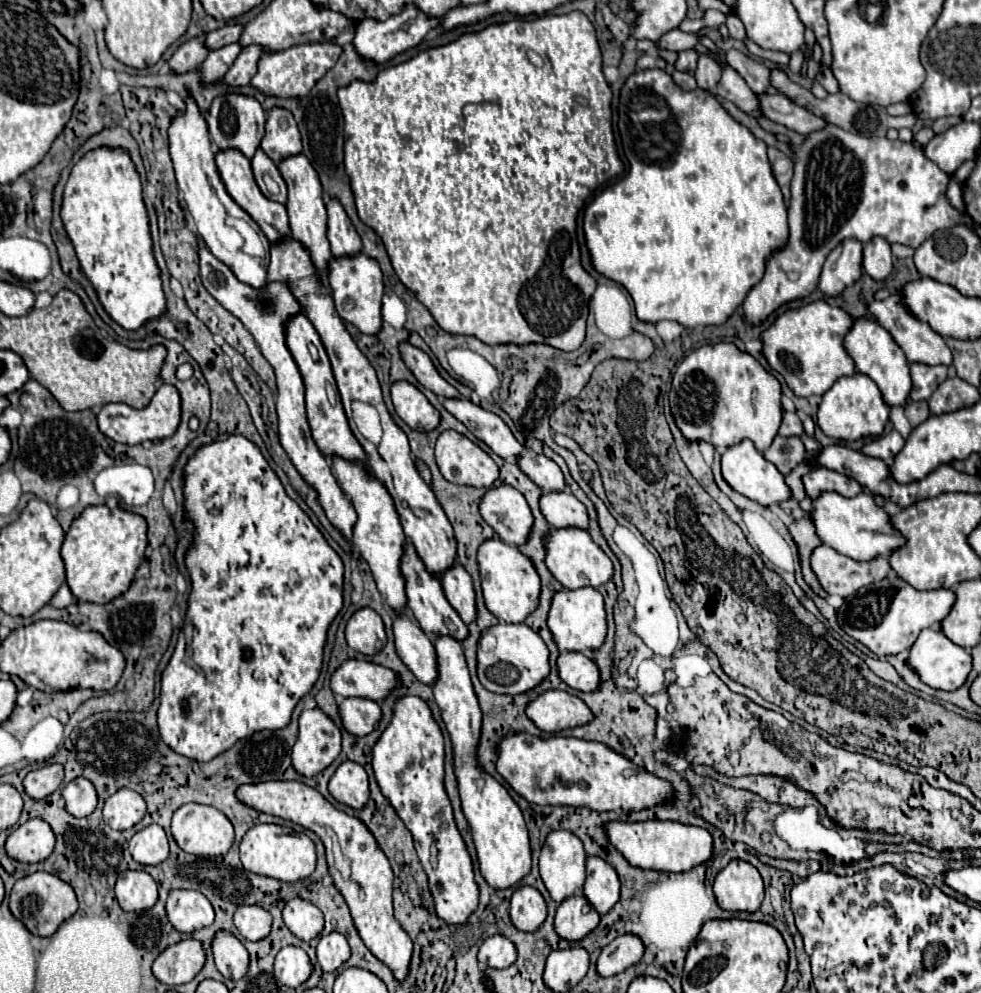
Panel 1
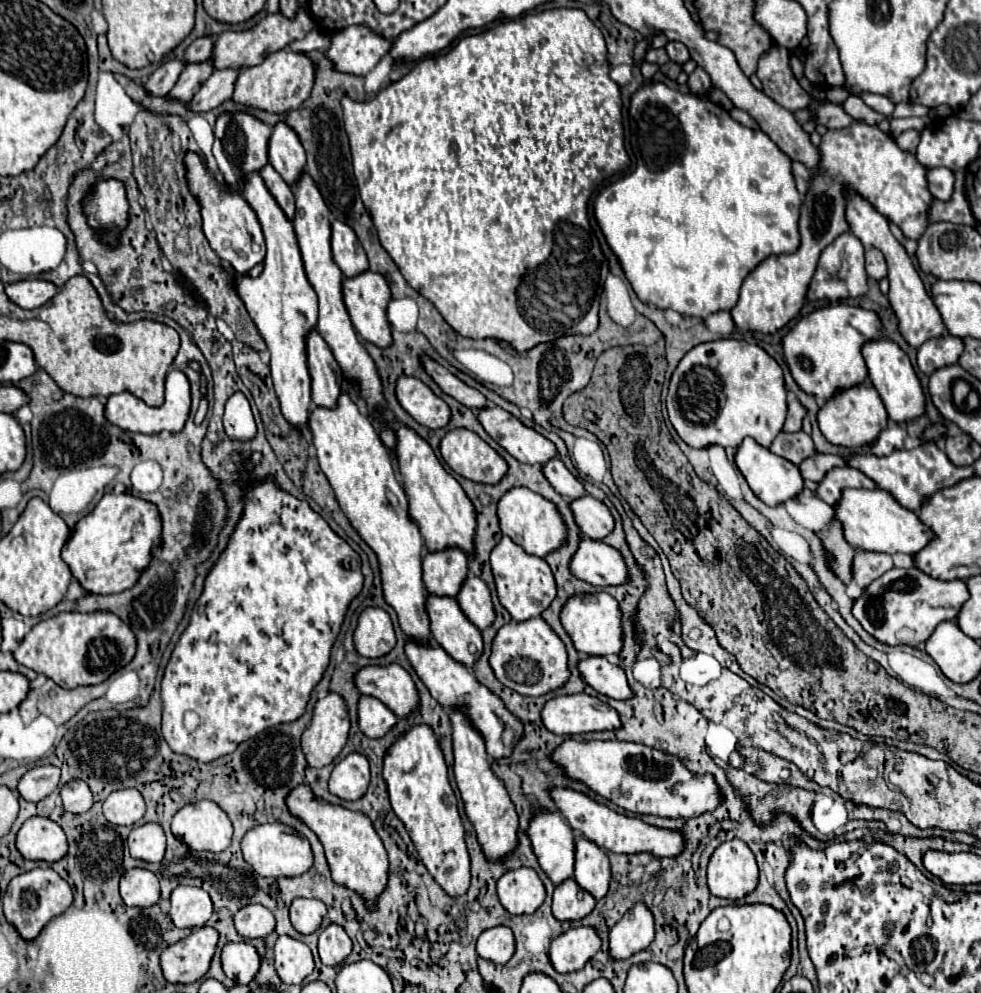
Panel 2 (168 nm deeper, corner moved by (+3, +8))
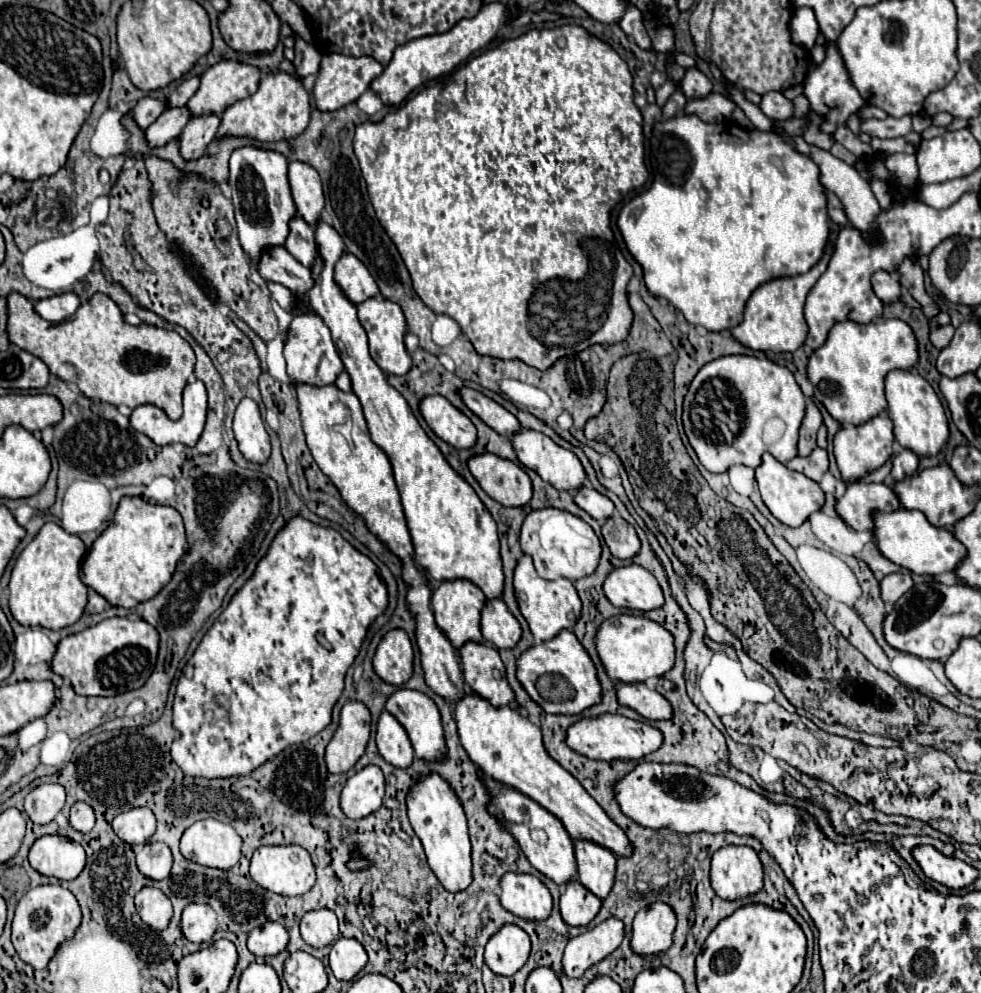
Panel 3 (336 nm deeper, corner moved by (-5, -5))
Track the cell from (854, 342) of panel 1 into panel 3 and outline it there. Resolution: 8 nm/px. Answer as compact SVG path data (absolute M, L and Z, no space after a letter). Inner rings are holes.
M890 370L886 374L886 400L888 416L894 422L894 436L904 446L916 452L918 456L936 454L948 440L948 420L944 406L940 404L934 388L912 370Z

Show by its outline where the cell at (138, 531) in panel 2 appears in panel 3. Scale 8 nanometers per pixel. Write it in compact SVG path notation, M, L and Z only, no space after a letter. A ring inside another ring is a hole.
M122 498L112 524L94 540L82 562L82 582L104 596L112 606L134 608L136 604L156 596L172 578L178 558L186 552L186 534L182 516L170 506L152 506L142 498Z

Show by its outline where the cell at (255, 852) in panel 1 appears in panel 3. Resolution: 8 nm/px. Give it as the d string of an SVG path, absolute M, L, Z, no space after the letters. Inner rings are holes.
M262 846L254 852L252 862L250 862L250 876L266 890L272 890L276 894L284 896L300 896L306 894L314 882L316 882L316 872L310 854L302 846Z

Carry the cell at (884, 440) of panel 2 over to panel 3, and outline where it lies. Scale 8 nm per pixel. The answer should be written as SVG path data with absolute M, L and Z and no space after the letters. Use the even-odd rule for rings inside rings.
M904 448L900 454L896 454L892 458L892 472L890 474L894 480L902 480L902 478L914 474L916 468L918 468L918 456L912 450Z

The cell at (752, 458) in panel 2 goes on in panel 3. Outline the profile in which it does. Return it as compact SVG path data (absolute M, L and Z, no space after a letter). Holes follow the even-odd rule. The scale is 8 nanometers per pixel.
M768 452L762 454L762 464L756 468L756 482L760 488L762 500L772 512L772 516L786 526L800 526L812 512L820 510L824 504L824 492L814 480L806 478L800 472L788 470L782 462L774 460L774 456L770 456Z

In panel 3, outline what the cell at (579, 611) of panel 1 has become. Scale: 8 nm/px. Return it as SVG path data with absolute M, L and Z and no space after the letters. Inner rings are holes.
M620 614L604 620L594 642L604 670L614 682L646 682L648 678L662 676L674 664L672 634L644 616Z

